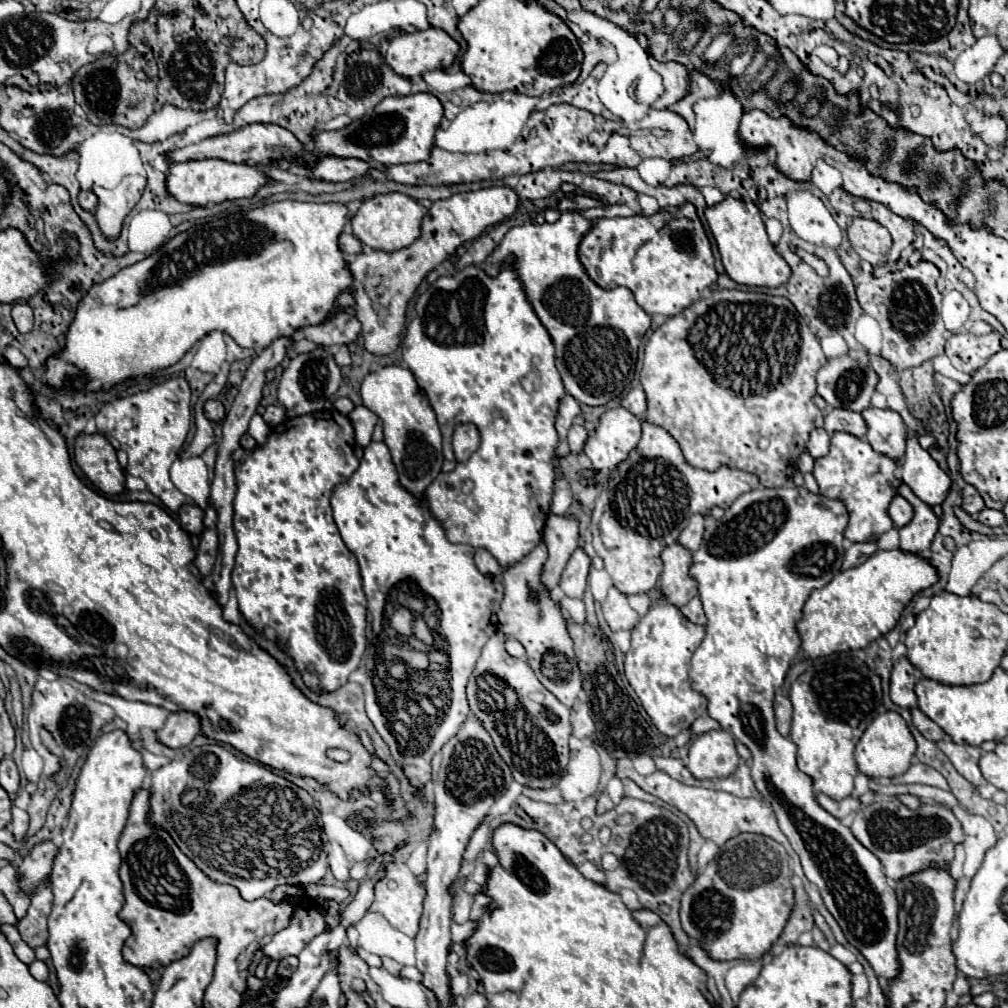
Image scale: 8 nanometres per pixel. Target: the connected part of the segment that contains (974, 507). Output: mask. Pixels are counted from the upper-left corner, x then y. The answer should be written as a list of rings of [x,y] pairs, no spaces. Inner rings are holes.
[[[965,485],[963,487],[963,503],[961,503],[961,509],[963,511],[967,511],[969,515],[977,515],[985,505],[983,505],[983,499],[981,499],[981,495],[975,491],[975,487],[971,487],[971,485]]]

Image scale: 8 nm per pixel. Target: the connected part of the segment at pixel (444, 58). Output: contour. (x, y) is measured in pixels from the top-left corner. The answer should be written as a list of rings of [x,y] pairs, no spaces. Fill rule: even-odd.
[[[425,29],[425,31],[417,31],[417,33],[401,33],[397,37],[393,37],[389,41],[389,49],[385,53],[385,61],[393,67],[393,71],[397,75],[403,77],[417,77],[417,75],[425,75],[427,71],[435,71],[435,69],[447,69],[453,65],[457,53],[461,51],[461,45],[449,37],[443,29]]]

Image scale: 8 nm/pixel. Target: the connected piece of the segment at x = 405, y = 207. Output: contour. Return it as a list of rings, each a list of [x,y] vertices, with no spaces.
[[[387,193],[387,195],[375,195],[371,199],[365,199],[359,211],[353,215],[351,225],[355,237],[371,247],[381,251],[397,251],[403,247],[409,247],[413,241],[421,235],[421,221],[429,213],[427,207],[417,203],[413,197],[403,193]]]

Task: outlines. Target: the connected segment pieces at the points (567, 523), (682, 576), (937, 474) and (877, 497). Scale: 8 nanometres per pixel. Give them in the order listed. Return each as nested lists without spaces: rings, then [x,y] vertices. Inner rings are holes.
[[[549,515],[545,529],[545,543],[549,549],[549,557],[541,571],[541,583],[547,591],[553,591],[559,585],[561,573],[579,545],[577,541],[579,541],[579,529],[577,521],[571,515],[565,517]]]
[[[673,543],[671,547],[663,549],[661,561],[663,571],[659,579],[659,595],[665,597],[671,605],[683,607],[693,597],[697,597],[695,581],[687,575],[691,565],[691,551],[687,551],[679,543]]]
[[[917,435],[907,437],[907,453],[901,469],[901,479],[921,501],[925,501],[927,505],[937,505],[945,499],[951,487],[951,477],[943,469],[939,469],[939,465],[925,449],[919,447]]]
[[[835,433],[831,437],[829,455],[815,461],[813,477],[817,479],[821,493],[829,499],[843,501],[849,511],[849,525],[845,529],[845,537],[849,541],[869,543],[893,527],[887,515],[887,507],[891,499],[897,495],[897,487],[899,487],[895,469],[897,463],[893,459],[879,455],[869,447],[867,441],[847,433]]]

